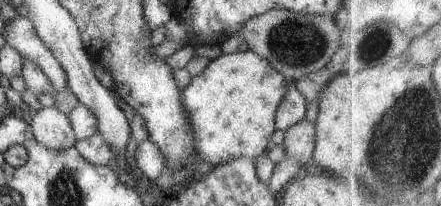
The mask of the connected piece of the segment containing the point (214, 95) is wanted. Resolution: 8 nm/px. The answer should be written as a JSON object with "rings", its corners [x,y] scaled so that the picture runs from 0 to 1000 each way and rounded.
{"rings":[[[567,238],[519,262],[506,252],[476,291],[456,359],[438,374],[431,413],[410,442],[410,490],[442,655],[444,772],[460,772],[488,806],[544,757],[574,777],[594,757],[617,694],[624,549],[649,461],[655,393],[610,296]]]}

